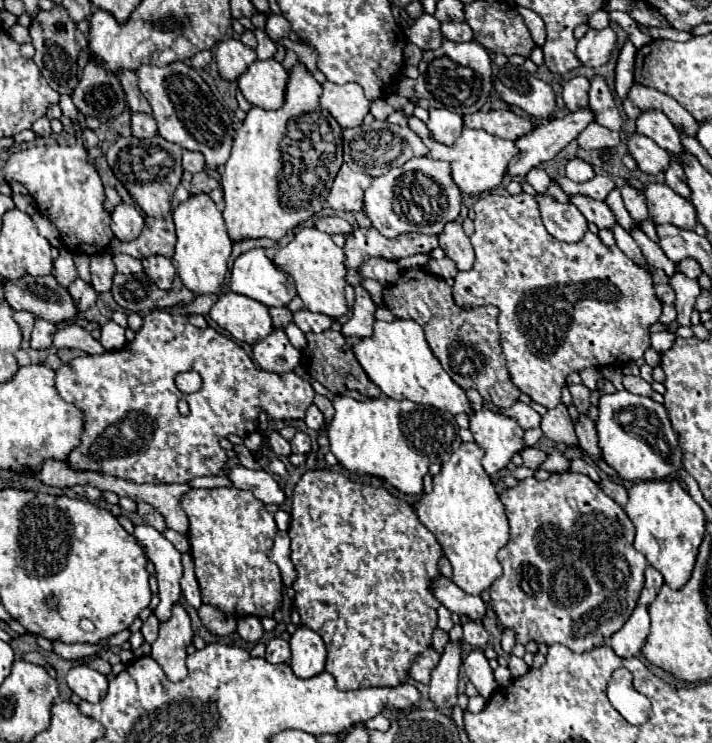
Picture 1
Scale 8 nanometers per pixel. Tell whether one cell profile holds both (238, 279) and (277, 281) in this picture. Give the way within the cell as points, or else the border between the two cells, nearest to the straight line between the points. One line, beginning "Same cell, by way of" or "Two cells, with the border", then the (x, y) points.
Same cell, by way of (258, 281)

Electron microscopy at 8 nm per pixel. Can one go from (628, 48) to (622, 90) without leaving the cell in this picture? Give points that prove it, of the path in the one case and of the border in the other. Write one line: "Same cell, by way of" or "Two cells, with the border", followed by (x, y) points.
Same cell, by way of (621, 74)

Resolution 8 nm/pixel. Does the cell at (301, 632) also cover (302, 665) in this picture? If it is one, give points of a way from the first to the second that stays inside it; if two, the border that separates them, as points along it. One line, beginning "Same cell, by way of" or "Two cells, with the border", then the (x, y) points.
Same cell, by way of (298, 649)

